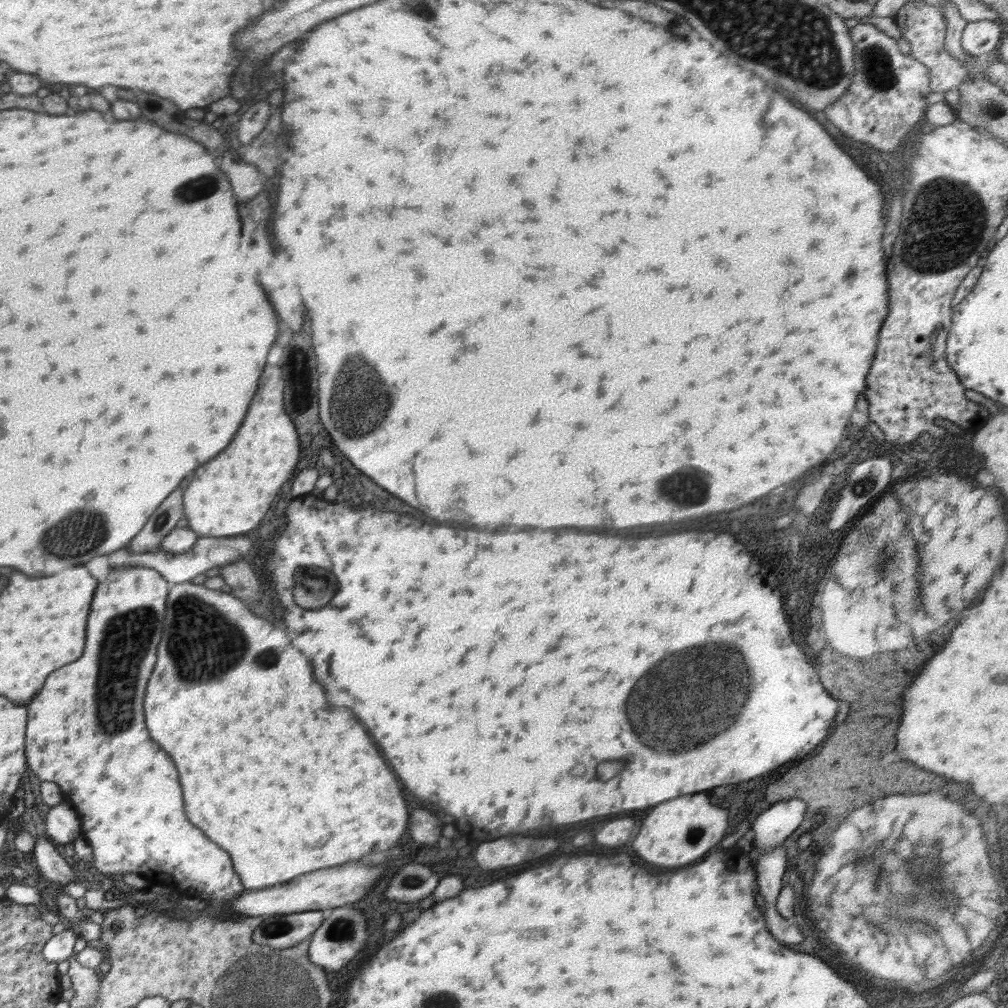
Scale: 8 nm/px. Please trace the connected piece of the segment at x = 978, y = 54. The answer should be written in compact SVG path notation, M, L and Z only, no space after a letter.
M998 20L968 21L961 34L961 47L973 58L981 60L1001 40L1002 29L1003 25Z

